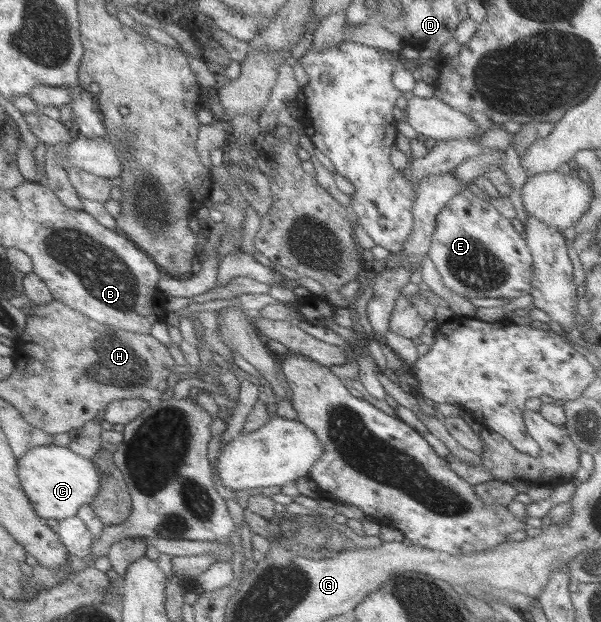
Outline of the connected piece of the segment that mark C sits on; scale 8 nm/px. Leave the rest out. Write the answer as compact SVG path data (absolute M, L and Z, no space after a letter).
M44 446L33 447L23 453L16 460L16 475L20 482L20 487L28 498L34 513L42 520L48 519L64 519L72 517L77 509L89 501L97 494L100 485L100 476L96 466L89 460L72 453L68 448L60 446Z

